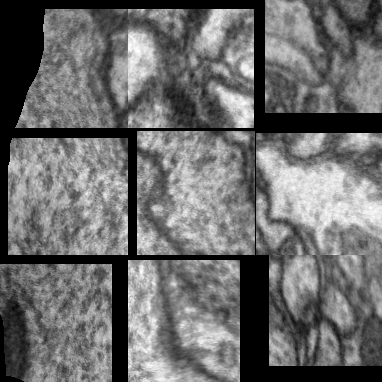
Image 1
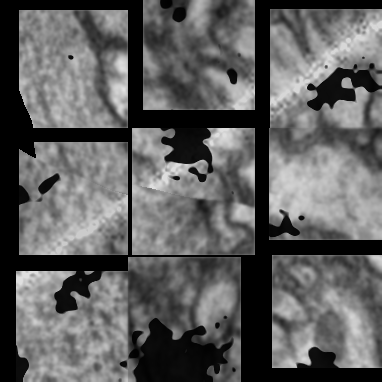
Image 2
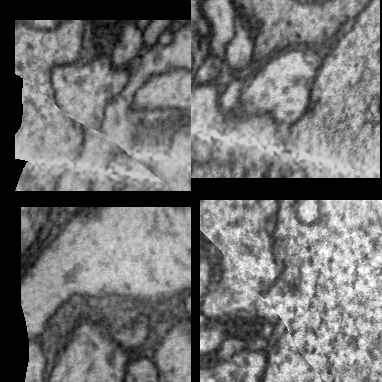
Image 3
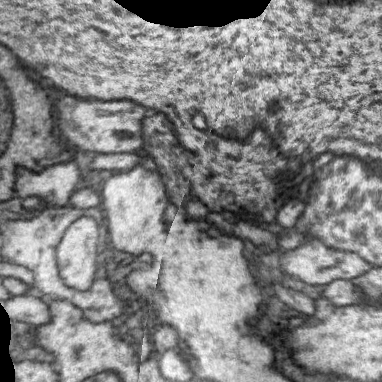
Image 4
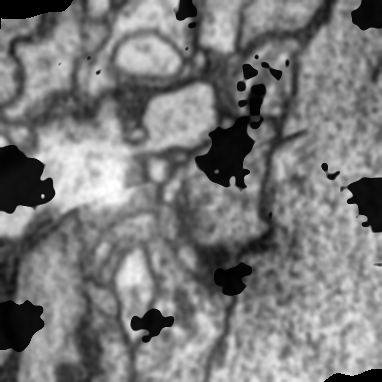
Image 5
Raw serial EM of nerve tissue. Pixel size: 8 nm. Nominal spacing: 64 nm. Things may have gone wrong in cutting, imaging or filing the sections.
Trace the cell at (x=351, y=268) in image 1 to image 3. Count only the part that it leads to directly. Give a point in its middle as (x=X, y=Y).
(x=130, y=339)

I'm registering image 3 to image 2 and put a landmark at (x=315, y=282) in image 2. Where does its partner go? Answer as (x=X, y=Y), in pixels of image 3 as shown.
(x=110, y=348)

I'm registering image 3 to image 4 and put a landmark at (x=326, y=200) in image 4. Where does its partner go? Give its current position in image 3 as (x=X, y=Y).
(x=228, y=363)

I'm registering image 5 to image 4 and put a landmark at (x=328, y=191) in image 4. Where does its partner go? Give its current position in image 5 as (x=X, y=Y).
(x=201, y=306)

